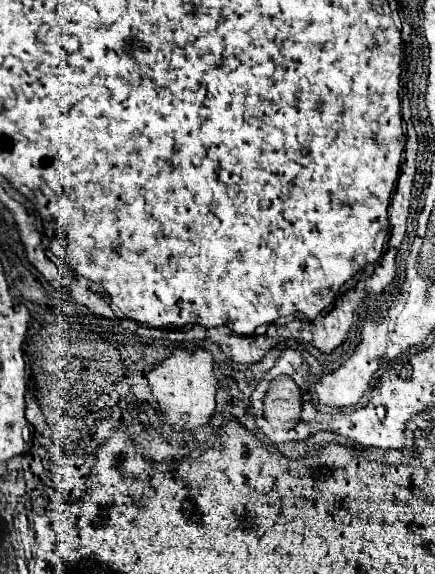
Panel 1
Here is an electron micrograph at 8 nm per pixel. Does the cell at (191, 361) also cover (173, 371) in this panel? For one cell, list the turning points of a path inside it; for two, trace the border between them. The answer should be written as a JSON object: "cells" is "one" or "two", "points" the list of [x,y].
{"cells":"one","points":[[181,366]]}

